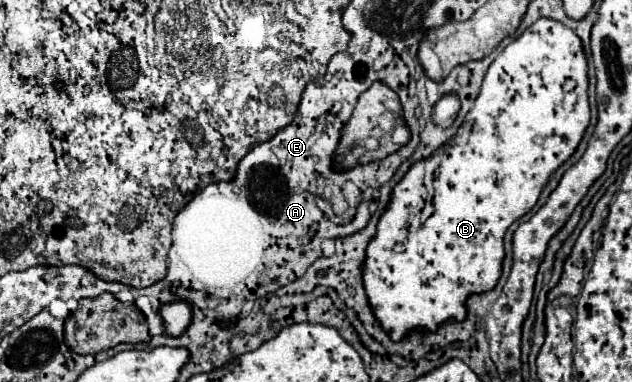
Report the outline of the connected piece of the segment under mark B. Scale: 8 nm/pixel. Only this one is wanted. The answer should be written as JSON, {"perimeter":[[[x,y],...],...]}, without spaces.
{"perimeter":[[[540,17],[516,41],[506,45],[504,51],[488,67],[484,83],[482,83],[482,89],[480,89],[480,95],[478,95],[474,107],[470,109],[470,113],[466,115],[464,123],[460,125],[454,141],[448,143],[448,147],[444,147],[442,163],[434,171],[434,183],[432,183],[434,185],[434,193],[428,195],[428,189],[424,185],[424,163],[422,161],[414,163],[408,169],[408,173],[392,189],[390,201],[388,201],[384,213],[380,215],[380,221],[378,221],[378,227],[376,227],[376,235],[370,239],[370,243],[366,247],[366,259],[364,259],[364,265],[362,265],[362,281],[364,281],[364,289],[366,289],[366,295],[368,295],[368,303],[372,307],[372,313],[380,321],[382,329],[390,335],[392,341],[400,341],[400,339],[408,337],[410,331],[434,333],[442,323],[446,323],[450,319],[464,321],[468,317],[468,309],[466,309],[468,297],[492,291],[496,287],[496,283],[498,283],[498,279],[502,275],[504,233],[506,233],[506,229],[516,219],[526,215],[536,205],[536,201],[538,201],[542,189],[546,187],[546,183],[550,181],[552,173],[576,151],[576,147],[582,141],[584,131],[586,131],[586,127],[590,123],[590,117],[590,107],[588,107],[588,61],[586,61],[586,53],[582,49],[582,41],[564,23],[548,19],[548,17]]]}

